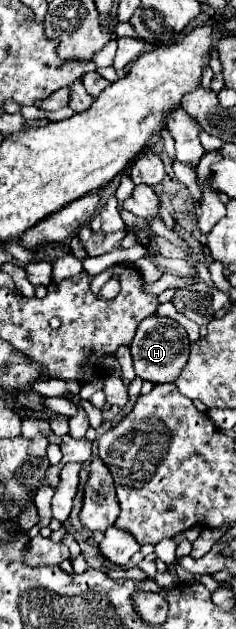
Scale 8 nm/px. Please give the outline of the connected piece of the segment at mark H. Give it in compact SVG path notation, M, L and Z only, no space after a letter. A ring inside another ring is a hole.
M149 316L139 324L137 334L131 344L131 356L135 364L135 374L141 380L149 382L175 382L175 376L183 370L183 364L187 364L187 350L189 350L189 340L185 330L171 318L163 316Z

